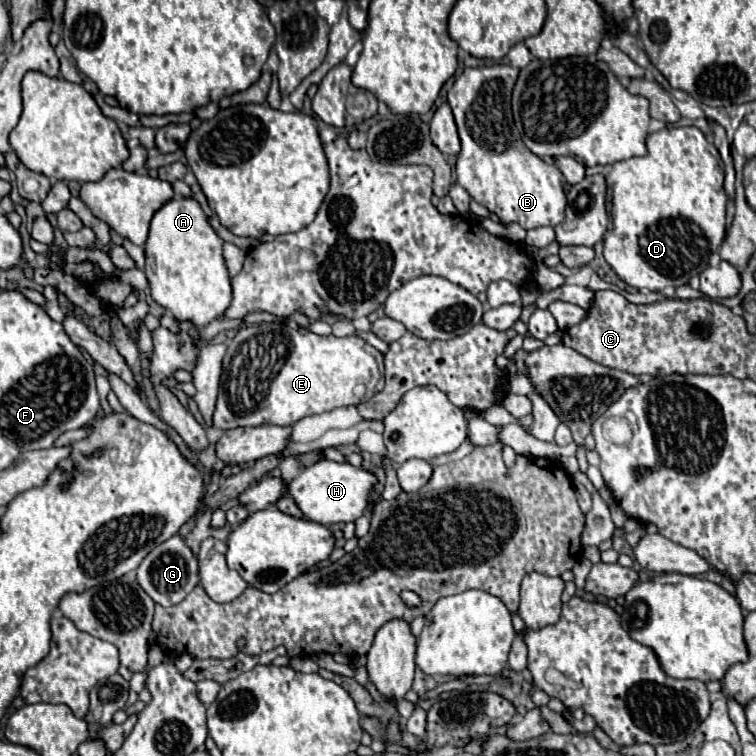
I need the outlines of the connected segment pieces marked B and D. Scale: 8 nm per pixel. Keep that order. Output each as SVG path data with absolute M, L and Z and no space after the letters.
M506 64L464 68L448 90L448 104L452 106L462 142L456 162L458 184L504 224L516 222L524 230L558 226L566 210L562 172L532 154L514 126L510 94L516 78L518 70Z
M670 126L670 128L664 128L664 130L654 132L652 136L649 136L646 141L646 146L648 151L646 156L616 162L616 164L612 166L612 170L606 174L607 205L608 208L610 208L610 222L607 232L604 234L604 258L606 258L606 262L612 266L612 270L620 276L620 280L626 282L628 286L638 288L638 290L646 288L646 290L652 290L652 292L662 292L662 290L668 288L668 286L678 288L678 286L688 284L694 276L700 274L700 270L702 270L702 260L704 260L704 268L710 266L710 254L718 254L718 248L722 246L722 240L724 240L724 236L726 236L726 207L728 197L724 188L722 188L724 172L720 166L719 152L713 143L710 143L698 128L694 128L694 126Z

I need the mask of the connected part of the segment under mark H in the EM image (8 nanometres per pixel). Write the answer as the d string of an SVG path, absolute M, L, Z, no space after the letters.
M320 460L308 466L298 478L294 478L288 488L294 496L298 508L304 516L318 524L336 524L336 522L356 522L372 502L372 492L376 490L378 476L372 470L356 468L348 462L330 462Z

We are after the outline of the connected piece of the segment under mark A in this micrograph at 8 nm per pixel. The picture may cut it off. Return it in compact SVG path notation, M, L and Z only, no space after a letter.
M174 198L154 214L144 252L144 272L156 304L176 320L190 322L196 328L204 328L224 316L232 302L232 288L222 258L222 238L212 230L194 198Z

